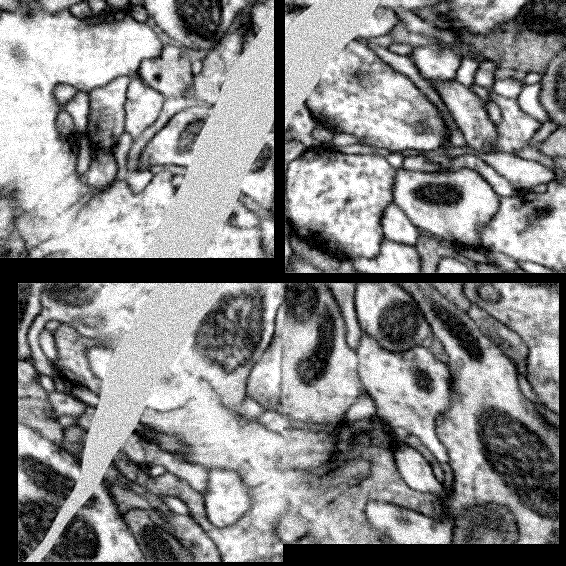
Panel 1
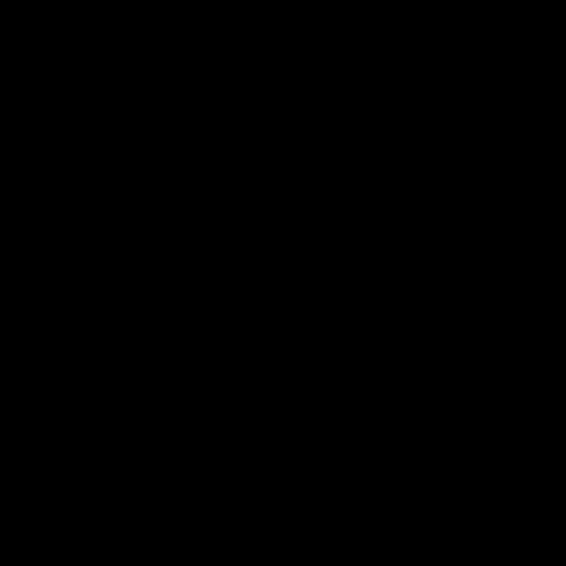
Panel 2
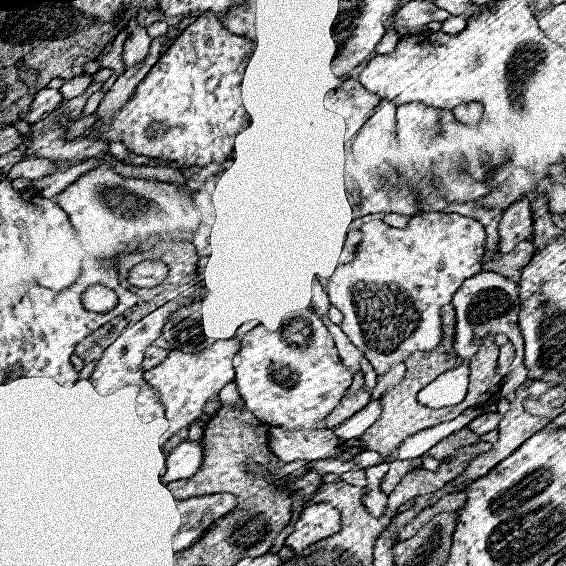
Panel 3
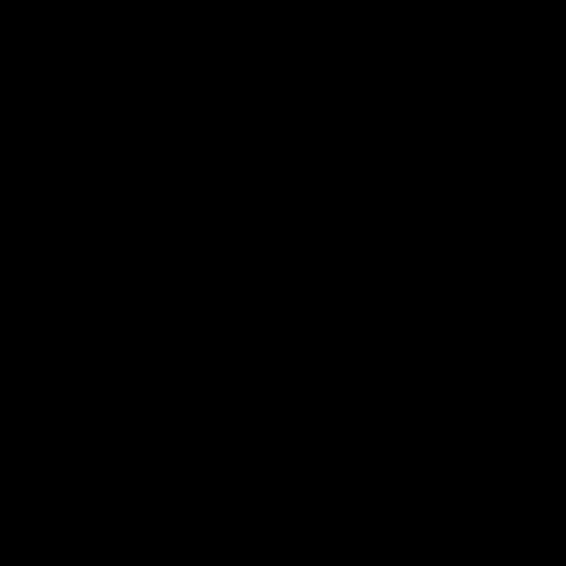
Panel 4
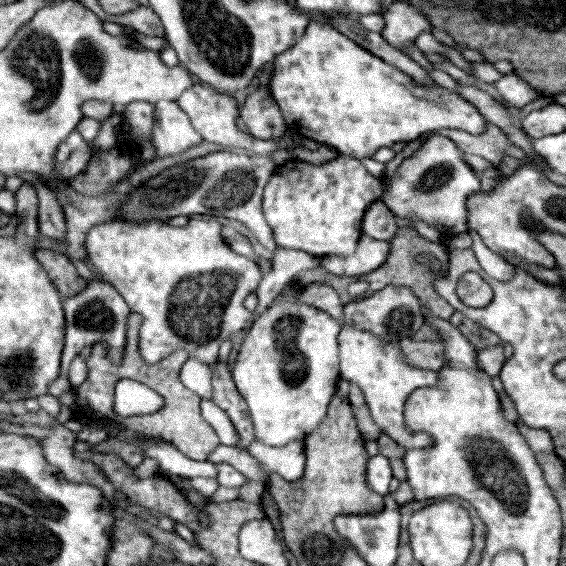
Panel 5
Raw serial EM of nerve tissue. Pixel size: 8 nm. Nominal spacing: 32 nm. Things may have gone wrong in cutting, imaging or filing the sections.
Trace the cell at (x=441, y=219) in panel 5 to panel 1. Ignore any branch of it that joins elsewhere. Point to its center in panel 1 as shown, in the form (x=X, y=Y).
(x=449, y=207)

